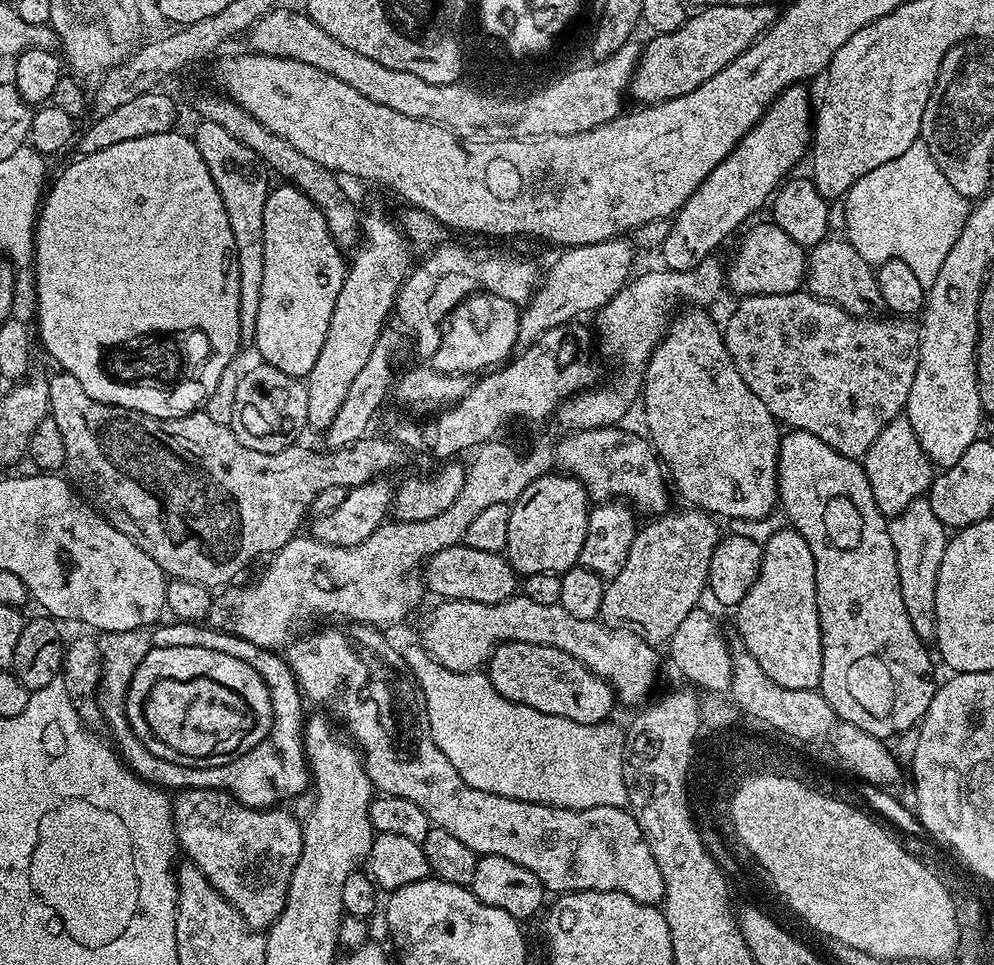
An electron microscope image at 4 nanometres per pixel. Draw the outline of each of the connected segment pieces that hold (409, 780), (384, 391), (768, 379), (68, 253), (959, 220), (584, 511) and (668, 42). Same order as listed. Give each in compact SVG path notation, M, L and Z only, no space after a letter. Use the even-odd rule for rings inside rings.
M341 623L341 628L324 628L313 636L293 639L286 648L286 659L291 666L300 690L309 701L321 704L337 721L344 720L351 743L358 749L366 774L373 789L386 796L406 798L426 814L429 825L446 830L458 842L470 846L477 857L510 858L518 866L526 866L542 882L549 893L566 892L625 892L643 904L659 905L664 899L664 879L650 846L644 840L635 815L627 807L594 806L586 810L555 808L549 804L535 804L525 800L490 794L472 788L450 766L450 758L438 750L430 734L426 702L416 683L401 649L387 640L385 633L368 624Z
M386 326L378 336L378 341L374 342L374 347L370 350L369 361L361 369L361 372L354 378L353 384L349 387L345 401L342 402L341 409L338 410L337 417L324 433L325 444L329 449L344 448L346 445L354 443L364 438L369 433L370 422L376 412L383 404L387 394L389 396L391 386L394 382L394 360L406 344L406 338L394 328Z
M807 290L746 296L739 303L728 325L723 325L724 345L742 374L742 382L762 398L766 410L781 425L814 434L838 454L860 460L874 446L874 438L907 409L920 353L920 334L911 319L852 316L845 308L819 300Z
M173 130L173 131L171 131L171 132L163 132L163 133L162 133L162 134L150 134L150 135L149 135L149 136L147 136L147 137L146 137L146 138L130 138L130 142L117 142L117 144L116 144L116 145L114 145L114 146L109 146L109 148L108 148L108 149L107 149L107 150L98 150L98 151L97 151L97 152L95 152L95 153L94 153L94 154L86 154L86 155L85 155L85 156L82 156L82 155L77 155L77 156L76 156L76 157L75 157L75 159L76 159L76 161L74 161L74 162L73 162L73 164L72 164L72 165L70 165L70 166L69 166L69 168L68 168L68 169L66 169L66 170L65 170L65 172L64 172L64 173L62 173L62 174L61 174L61 176L60 176L60 177L58 177L58 178L57 178L57 180L56 180L56 181L54 181L54 182L53 182L53 184L52 184L52 181L51 181L51 184L50 184L50 187L49 187L49 188L48 188L48 189L47 189L47 192L46 192L46 195L45 195L45 196L44 196L44 197L43 197L43 200L42 200L42 203L41 203L41 205L40 205L40 210L39 210L39 213L38 213L38 215L37 215L37 217L36 217L36 226L35 226L35 229L34 229L34 269L35 269L35 268L36 268L36 324L37 324L37 326L38 326L38 327L40 327L40 336L39 336L39 332L38 332L38 340L39 340L39 343L40 343L40 340L41 340L41 342L42 342L42 343L44 343L44 348L45 348L45 350L46 350L46 351L48 351L48 352L49 352L49 354L50 354L50 355L52 355L52 356L53 356L53 358L54 358L54 359L56 359L56 360L57 360L57 362L58 362L58 363L60 363L60 365L59 365L59 367L60 367L60 368L61 368L61 369L63 369L63 371L65 371L65 372L69 372L69 373L70 373L70 374L74 374L74 378L78 378L78 382L82 382L82 390L86 390L86 394L90 394L90 398L94 398L94 399L95 399L95 400L97 400L97 401L98 401L98 402L106 402L106 403L107 403L107 404L113 404L113 405L114 405L114 406L122 406L122 407L123 407L123 408L129 408L129 409L130 409L130 410L138 410L138 411L139 411L139 412L141 412L141 413L142 413L142 414L146 414L146 415L147 415L147 416L153 416L153 417L154 417L154 418L158 418L158 419L159 419L159 420L173 420L173 419L174 419L174 418L178 418L178 417L179 417L179 416L187 416L187 415L188 415L188 413L189 413L189 412L195 412L195 411L197 411L197 409L199 409L199 408L200 408L200 407L201 407L201 406L202 406L202 405L204 405L204 404L205 404L205 403L206 403L206 401L207 401L207 400L208 400L208 396L209 396L209 395L210 395L210 394L214 394L214 386L218 386L218 378L222 378L222 370L226 370L226 366L230 366L230 365L231 365L231 364L233 364L233 363L234 363L234 361L235 361L235 360L236 360L236 359L237 359L237 357L236 357L236 351L238 351L238 350L239 350L239 348L240 348L240 347L242 347L242 341L241 341L241 338L240 338L240 322L239 322L239 320L238 320L238 254L237 254L237 253L236 253L236 247L235 247L235 246L234 246L234 230L230 230L230 218L226 218L226 206L222 206L222 194L218 194L218 186L214 186L214 178L210 178L210 170L209 170L209 169L208 169L208 167L207 167L207 166L206 166L206 162L202 162L202 154L198 154L198 146L197 146L197 145L196 145L196 141L195 141L195 139L193 139L193 137L192 137L192 136L191 136L191 135L188 135L188 136L183 136L183 134L182 134L182 133L180 133L180 130ZM203 344L205 344L205 346L206 346L206 347L208 347L208 348L209 348L209 352L208 352L208 353L206 353L206 354L205 354L205 356L204 356L204 357L202 357L202 358L201 358L201 360L196 360L196 361L194 361L194 362L193 362L193 364L172 364L172 356L171 356L171 352L173 352L173 354L174 354L174 355L176 355L176 356L180 356L180 355L182 355L182 354L183 354L183 352L184 352L184 348L188 348L188 347L192 347L192 348L200 348L200 347L202 347L202 346L203 346Z
M921 139L898 154L898 158L882 162L878 170L862 174L842 203L843 231L854 250L873 266L887 260L906 262L925 290L934 286L934 278L938 278L938 270L942 270L950 246L958 242L958 234L962 234L970 211L969 197L958 194L958 190L946 182L946 174L938 170L934 154L930 154L926 142Z
M549 474L539 476L518 498L510 505L510 534L506 555L508 563L512 565L521 577L530 574L542 574L554 572L563 574L571 568L577 567L582 554L582 542L586 542L586 522L590 511L590 497L582 482L578 482L573 476L567 474Z
M721 2L718 6L701 7L699 11L693 11L688 21L678 26L678 30L653 35L653 40L641 47L640 60L630 81L631 99L633 96L640 100L636 102L647 106L698 90L706 78L714 78L718 70L730 66L738 54L756 43L778 15L778 8L764 2L754 6L730 6Z

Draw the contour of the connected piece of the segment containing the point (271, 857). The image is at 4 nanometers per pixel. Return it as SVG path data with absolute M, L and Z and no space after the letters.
M185 788L175 793L172 802L172 823L176 826L176 842L181 853L238 910L238 914L253 930L266 930L282 914L288 897L290 878L298 858L302 854L304 830L301 821L295 819L291 811L283 807L248 808L237 802L229 792L219 792L213 788Z

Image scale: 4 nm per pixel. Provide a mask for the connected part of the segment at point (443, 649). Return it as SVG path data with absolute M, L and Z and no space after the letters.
M522 594L511 596L509 600L503 600L497 604L447 599L437 604L437 608L429 614L428 621L424 624L424 633L418 637L418 640L439 664L446 666L446 670L474 672L483 669L497 644L517 640L531 644L549 644L570 654L570 658L578 658L578 662L585 664L595 676L602 678L611 686L621 705L624 703L640 706L653 695L651 692L656 684L656 667L660 664L660 656L656 652L659 651L630 630L608 628L599 619L574 618L574 614L567 612L560 603L554 606L542 606L538 602L530 602L530 598Z

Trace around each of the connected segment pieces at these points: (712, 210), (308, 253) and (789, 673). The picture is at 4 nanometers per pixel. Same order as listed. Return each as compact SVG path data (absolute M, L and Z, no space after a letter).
M791 84L786 90L782 90L782 94L777 96L775 102L762 114L760 121L736 143L734 150L730 150L726 158L722 158L722 162L718 162L718 166L714 166L714 170L710 170L702 186L698 186L698 190L694 190L694 194L686 198L679 212L671 217L670 234L658 251L658 256L664 259L663 267L667 271L689 272L699 266L706 257L713 255L717 251L715 248L735 230L736 224L742 223L751 212L758 211L763 204L765 207L785 177L793 171L791 168L803 156L805 159L814 131L814 104L808 101L806 89L804 84Z
M284 182L281 188L273 187L266 198L266 206L262 210L262 230L264 231L264 253L266 254L266 266L262 269L262 302L258 302L258 326L256 327L256 339L254 347L260 351L259 359L265 364L282 370L282 374L290 374L297 378L307 377L309 370L318 362L318 353L322 351L322 342L326 342L326 329L330 326L330 314L334 314L334 302L338 302L338 290L342 290L342 282L346 271L346 258L344 260L342 250L337 247L330 230L326 226L326 218L322 218L322 212L314 206L314 202L302 190L298 190L293 184Z
M782 526L770 539L763 541L764 557L762 558L762 566L758 578L754 582L754 586L750 586L750 594L746 594L746 598L742 598L742 602L737 604L734 609L736 615L735 631L744 639L746 650L750 650L750 654L754 654L754 658L758 658L758 666L762 666L762 670L766 670L766 674L770 674L770 678L774 678L774 682L778 682L778 686L786 686L786 690L816 690L820 687L820 679L822 678L822 634L820 633L820 623L818 622L818 598L816 597L816 575L814 574L814 554L810 554L810 546L806 542L806 538L802 538L802 534L798 534L795 528L791 526Z

